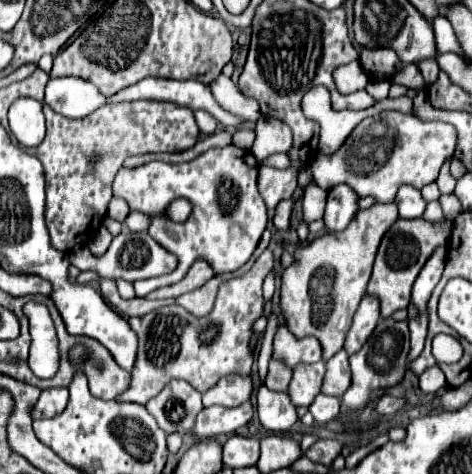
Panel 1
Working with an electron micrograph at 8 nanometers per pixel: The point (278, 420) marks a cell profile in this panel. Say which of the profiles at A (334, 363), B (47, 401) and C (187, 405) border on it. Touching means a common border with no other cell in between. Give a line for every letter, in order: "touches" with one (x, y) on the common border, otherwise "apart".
A: apart
B: apart
C: apart

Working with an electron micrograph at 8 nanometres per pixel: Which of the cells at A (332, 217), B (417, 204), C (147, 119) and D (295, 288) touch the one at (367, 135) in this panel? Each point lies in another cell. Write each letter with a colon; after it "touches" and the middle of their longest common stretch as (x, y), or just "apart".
A: touches (346, 185)
B: touches (404, 184)
C: apart
D: touches (384, 203)

